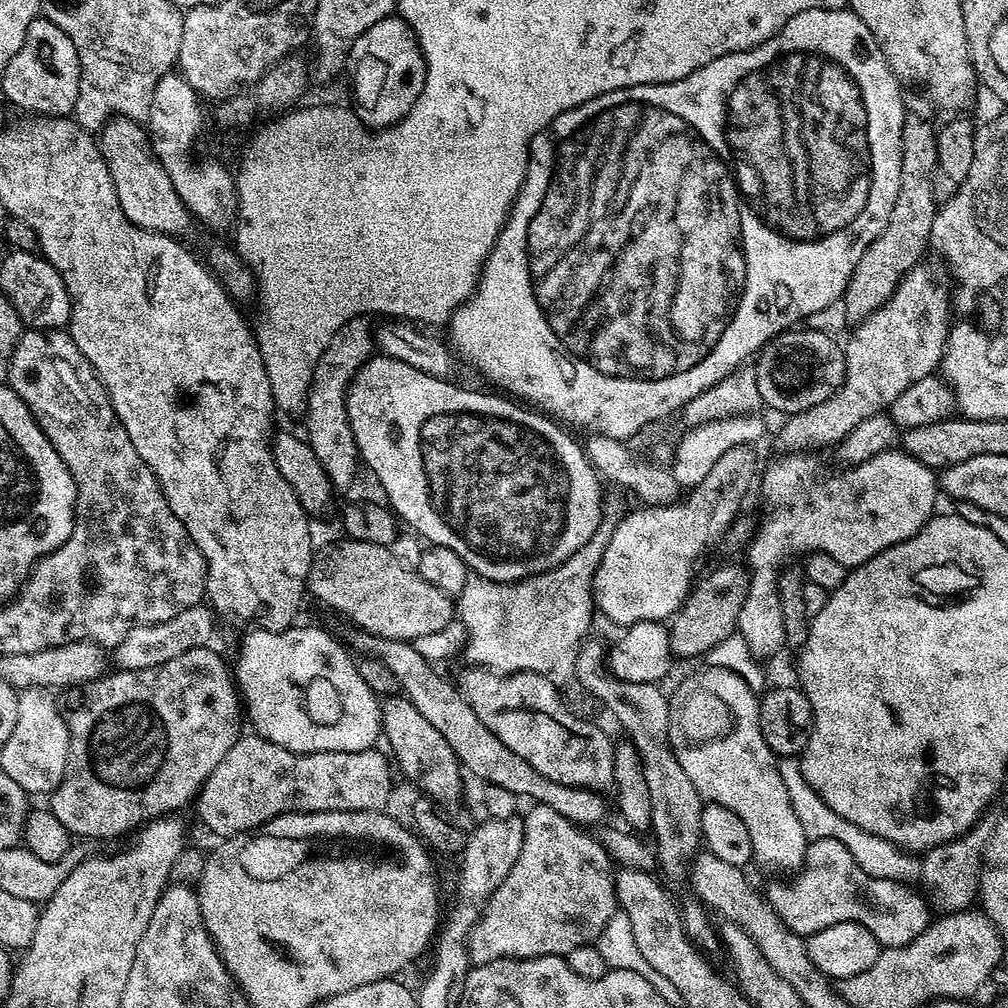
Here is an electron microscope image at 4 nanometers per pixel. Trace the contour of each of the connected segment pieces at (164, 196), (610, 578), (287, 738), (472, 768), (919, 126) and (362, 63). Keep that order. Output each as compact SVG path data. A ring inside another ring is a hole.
M118 116L108 121L98 133L98 143L100 145L100 153L106 161L106 170L110 170L110 182L114 182L114 194L118 194L118 206L122 206L122 214L126 214L126 218L130 218L130 222L134 222L134 226L138 226L142 230L150 230L151 232L160 232L163 236L183 237L183 232L188 232L194 225L194 217L188 213L188 207L182 202L182 198L178 198L178 190L174 190L174 182L170 182L170 174L166 174L166 166L162 166L162 162L158 162L158 158L154 154L152 144L148 140L148 133L143 123L135 120L128 120L125 116Z
M747 444L734 446L734 450L726 450L726 454L722 454L722 458L714 462L710 474L706 474L702 482L695 484L687 495L675 503L636 506L629 516L619 517L610 542L600 559L596 577L592 580L592 598L599 615L601 612L606 619L622 624L621 626L629 626L643 620L664 622L676 615L676 611L681 608L694 587L698 576L696 567L699 566L700 559L719 540L725 539L728 528L737 516L741 515L740 503L747 498L751 488L753 491L757 483L756 450Z
M293 626L284 632L271 632L265 628L253 627L252 632L248 632L244 636L244 641L240 644L240 657L236 660L236 668L234 664L234 683L238 689L239 695L242 697L243 707L246 709L246 716L252 719L255 735L266 738L270 742L274 742L278 746L282 746L291 752L357 752L358 750L366 750L373 747L377 741L381 739L380 731L380 709L381 701L370 690L370 686L366 686L366 682L362 682L362 674L360 673L357 661L350 655L349 649L345 647L339 639L336 640L328 632L323 632L320 628L300 628L301 626Z
M355 626L347 630L349 632L342 636L343 643L353 653L361 652L361 657L386 662L386 666L390 666L391 672L398 678L401 693L425 716L426 722L430 722L430 726L434 726L434 730L438 730L438 734L442 734L442 738L450 742L450 750L454 750L460 760L461 769L469 777L493 783L494 786L502 786L517 798L525 796L526 799L532 800L533 805L550 806L550 810L558 810L558 814L562 814L562 818L572 824L600 826L605 823L604 815L608 812L608 804L604 801L606 796L603 791L562 785L538 774L538 770L534 770L530 762L518 758L518 754L514 754L510 746L504 745L499 738L494 738L494 734L490 734L490 730L482 726L482 718L474 714L470 702L466 702L459 687L453 681L451 684L446 677L439 676L435 672L437 669L434 664L424 658L412 642L382 638Z
M911 94L904 97L904 125L902 126L902 182L898 182L898 199L894 201L894 210L890 210L890 222L886 222L886 230L882 230L882 234L878 234L878 238L874 238L874 242L870 242L870 246L866 246L866 254L862 254L862 258L858 260L854 266L854 274L850 274L850 282L846 286L844 295L842 297L845 306L845 318L848 322L859 322L865 320L870 314L874 314L874 310L878 310L884 305L889 298L894 294L894 290L900 285L900 280L914 265L921 263L925 259L924 251L929 251L932 243L932 231L934 230L934 218L936 217L936 209L938 201L934 198L934 166L938 162L938 150L936 149L936 133L938 131L937 121L932 121L932 108L934 104L927 95L916 94L920 96L911 96Z
M393 14L374 22L366 34L354 42L348 51L347 75L352 75L352 96L356 99L356 117L368 128L379 130L397 124L403 116L410 114L414 102L422 94L426 78L424 51L416 41L411 26Z

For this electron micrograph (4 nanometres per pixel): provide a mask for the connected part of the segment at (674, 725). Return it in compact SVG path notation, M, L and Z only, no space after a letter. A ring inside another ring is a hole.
M704 666L701 672L686 677L677 686L676 693L671 693L670 696L668 742L676 752L682 770L686 770L686 778L694 782L694 790L698 790L700 799L710 804L726 806L726 810L734 810L734 814L742 818L750 834L752 855L757 865L760 863L772 872L788 872L787 874L804 867L804 851L808 848L810 837L802 830L798 814L794 814L786 782L782 782L777 757L770 746L766 746L766 738L762 738L757 693L741 676L725 668Z

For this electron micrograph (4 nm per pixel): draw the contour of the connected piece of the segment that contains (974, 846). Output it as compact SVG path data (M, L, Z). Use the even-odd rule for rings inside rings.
M992 810L985 811L980 821L966 834L962 834L957 840L952 840L948 844L934 846L930 851L923 853L920 862L920 880L925 888L923 891L927 893L935 907L936 904L940 907L941 913L963 912L977 903L984 852L996 829L997 819L997 813L992 813Z

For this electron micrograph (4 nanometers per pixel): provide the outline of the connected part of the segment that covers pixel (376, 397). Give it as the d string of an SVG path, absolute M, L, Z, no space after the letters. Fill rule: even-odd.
M383 354L373 355L366 361L357 370L345 396L345 410L349 418L350 430L353 431L354 442L359 448L359 459L363 467L368 467L376 475L377 482L384 487L389 500L387 503L393 513L403 523L405 520L422 539L428 540L424 542L429 545L446 546L446 550L454 550L454 554L458 554L458 558L466 562L469 573L492 580L495 584L516 584L528 576L536 576L540 572L548 572L551 568L556 568L562 562L566 562L566 558L582 550L586 542L590 542L606 512L603 502L600 501L601 477L588 461L581 441L579 439L576 441L571 436L573 433L567 427L557 423L555 419L515 399L505 398L503 395L491 396L488 392L471 392L468 388L459 388L452 383L451 379L440 380L437 376L422 374L422 370L414 370L414 366L406 366L406 362L398 362Z

